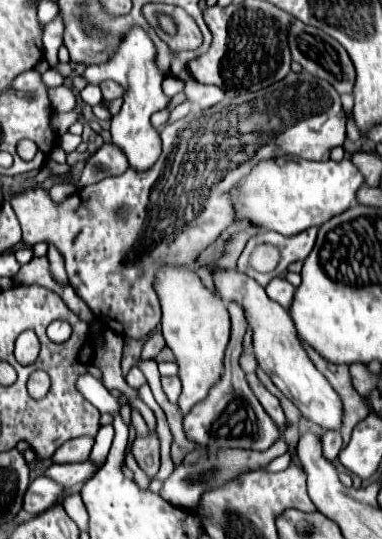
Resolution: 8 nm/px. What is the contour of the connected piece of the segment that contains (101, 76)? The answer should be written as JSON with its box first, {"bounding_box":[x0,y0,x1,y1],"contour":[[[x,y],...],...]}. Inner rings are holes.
{"bounding_box":[82,26,170,172],"contour":[[[136,26],[126,34],[126,38],[118,46],[118,50],[110,58],[110,62],[100,64],[100,66],[88,66],[82,74],[86,78],[86,82],[91,85],[99,85],[104,80],[116,80],[118,84],[124,86],[122,112],[118,112],[112,118],[110,140],[116,148],[120,148],[124,152],[124,156],[128,158],[128,164],[132,168],[136,168],[138,172],[144,172],[146,168],[156,164],[158,154],[162,154],[160,132],[150,124],[150,116],[156,110],[166,108],[170,104],[170,98],[162,92],[160,84],[162,84],[164,76],[156,68],[154,56],[156,56],[156,50],[154,50],[152,40],[148,38],[148,34],[142,28]]]}

